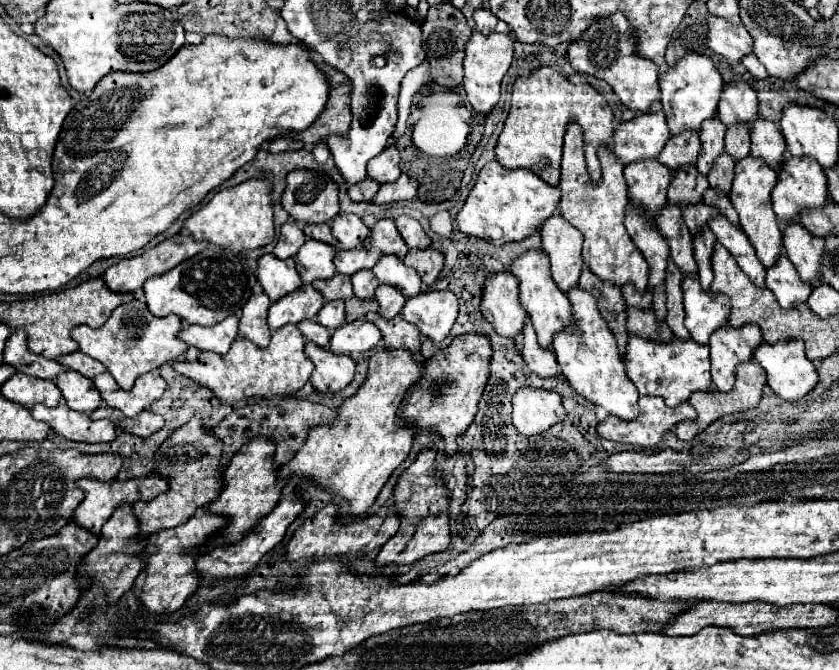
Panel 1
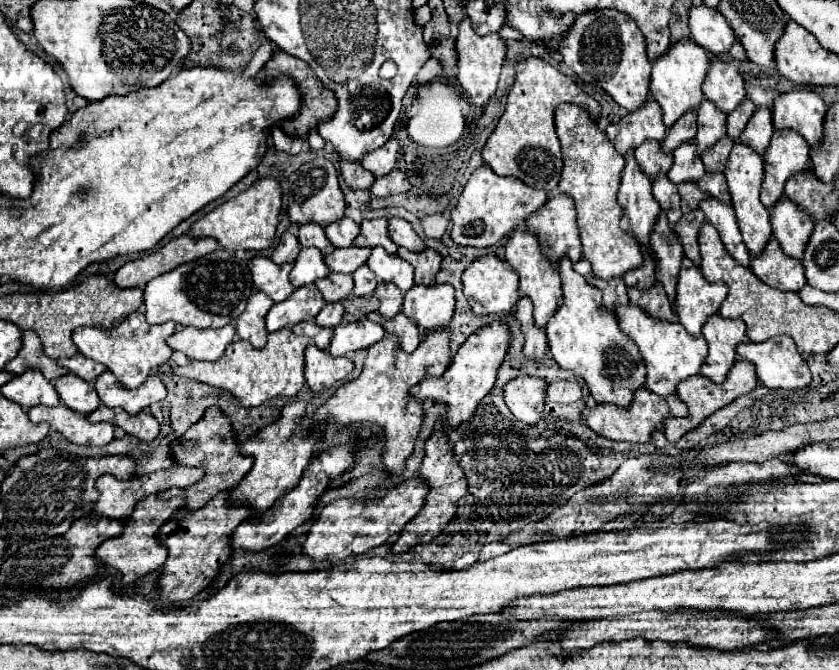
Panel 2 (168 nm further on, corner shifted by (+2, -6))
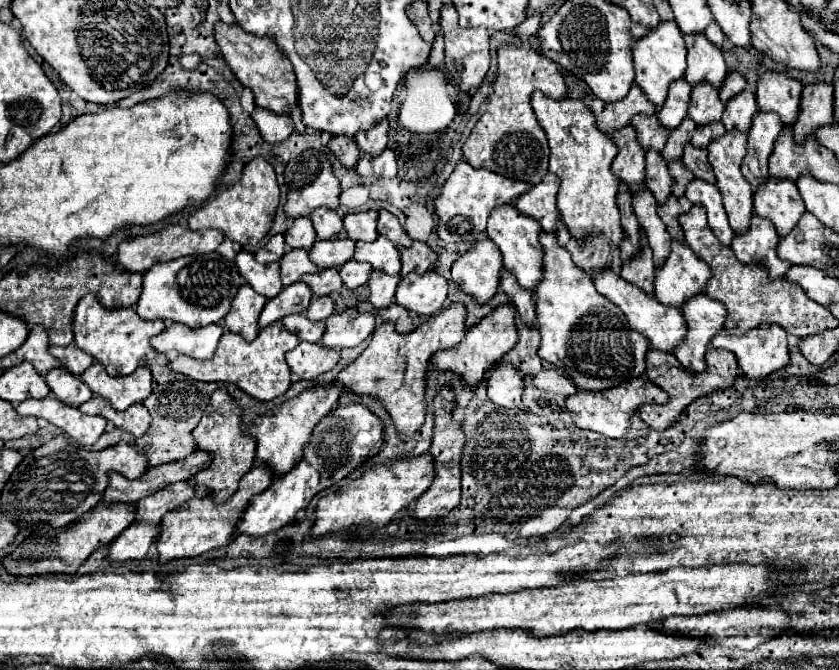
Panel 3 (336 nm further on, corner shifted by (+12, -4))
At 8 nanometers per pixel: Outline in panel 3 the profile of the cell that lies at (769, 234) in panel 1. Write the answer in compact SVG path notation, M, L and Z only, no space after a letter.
M730 131L726 135L722 135L718 141L712 141L712 145L708 147L708 161L714 169L716 175L716 185L722 193L722 201L724 201L724 209L728 213L728 221L730 227L734 229L736 235L742 235L748 231L750 227L750 219L754 215L754 207L752 207L752 197L754 191L750 187L750 183L744 179L744 175L740 173L740 163L746 155L746 135L740 131Z

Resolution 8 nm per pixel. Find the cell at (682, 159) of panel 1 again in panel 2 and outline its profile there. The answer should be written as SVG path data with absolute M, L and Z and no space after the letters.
M684 113L666 133L662 139L662 151L670 153L674 151L680 143L694 139L696 135L696 113Z

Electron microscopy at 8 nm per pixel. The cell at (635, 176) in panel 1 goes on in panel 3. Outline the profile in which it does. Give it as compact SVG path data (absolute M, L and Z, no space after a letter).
M636 115L636 119L632 119L632 125L636 129L638 135L638 143L644 151L662 151L668 139L668 131L664 131L656 119L656 115L652 115L652 119L644 119L642 115Z

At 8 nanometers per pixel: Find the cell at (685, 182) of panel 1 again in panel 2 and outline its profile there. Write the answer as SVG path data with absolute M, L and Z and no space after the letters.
M686 141L686 145L680 145L674 149L674 163L668 171L668 177L672 183L682 181L698 181L706 173L702 159L698 157L698 149L694 141Z

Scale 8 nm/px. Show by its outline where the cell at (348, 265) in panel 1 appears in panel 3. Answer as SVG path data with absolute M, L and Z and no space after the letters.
M348 239L316 241L316 247L312 247L308 253L310 253L310 259L320 269L328 269L328 267L338 269L346 261L352 259L352 255L354 255L354 241L348 241Z

